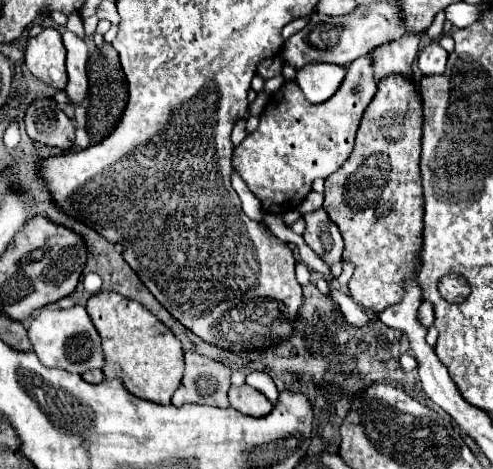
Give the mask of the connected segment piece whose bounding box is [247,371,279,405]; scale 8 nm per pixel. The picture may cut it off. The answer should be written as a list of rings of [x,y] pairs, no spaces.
[[[261,371],[249,373],[249,375],[247,375],[247,385],[249,385],[249,387],[255,387],[257,391],[261,391],[273,405],[277,403],[279,391],[277,391],[273,379],[271,379],[267,373],[261,373]]]

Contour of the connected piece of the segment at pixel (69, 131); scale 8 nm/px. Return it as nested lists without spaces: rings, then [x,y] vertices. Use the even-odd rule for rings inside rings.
[[[53,97],[35,99],[25,111],[27,135],[49,147],[69,149],[75,139],[75,127],[71,119],[59,109]]]

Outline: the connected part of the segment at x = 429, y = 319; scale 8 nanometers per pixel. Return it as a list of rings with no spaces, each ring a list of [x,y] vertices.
[[[423,301],[423,305],[419,307],[419,321],[421,321],[425,327],[429,327],[429,325],[433,325],[433,319],[435,319],[435,313],[433,313],[433,303]]]

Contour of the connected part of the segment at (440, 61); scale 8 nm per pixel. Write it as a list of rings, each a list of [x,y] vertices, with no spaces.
[[[439,43],[427,45],[419,53],[419,69],[423,75],[441,75],[445,73],[445,63],[447,63],[447,51],[439,47]]]

